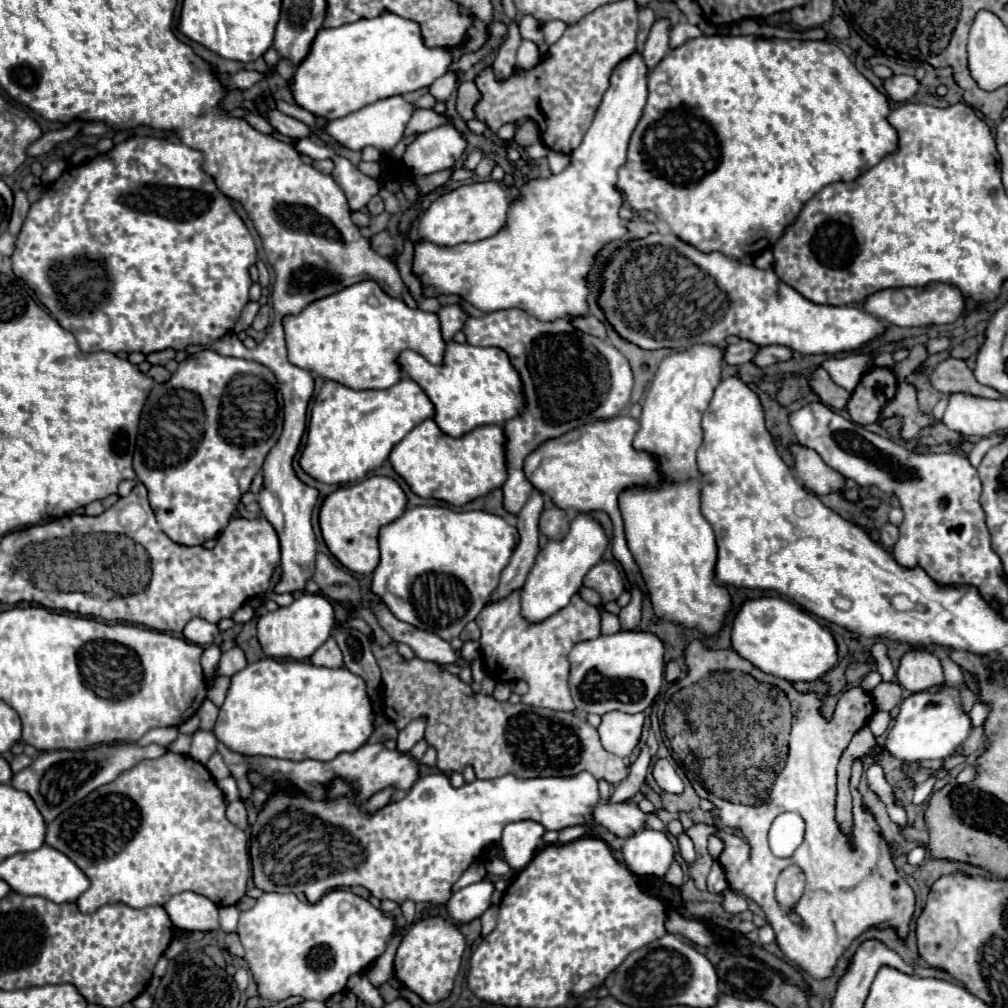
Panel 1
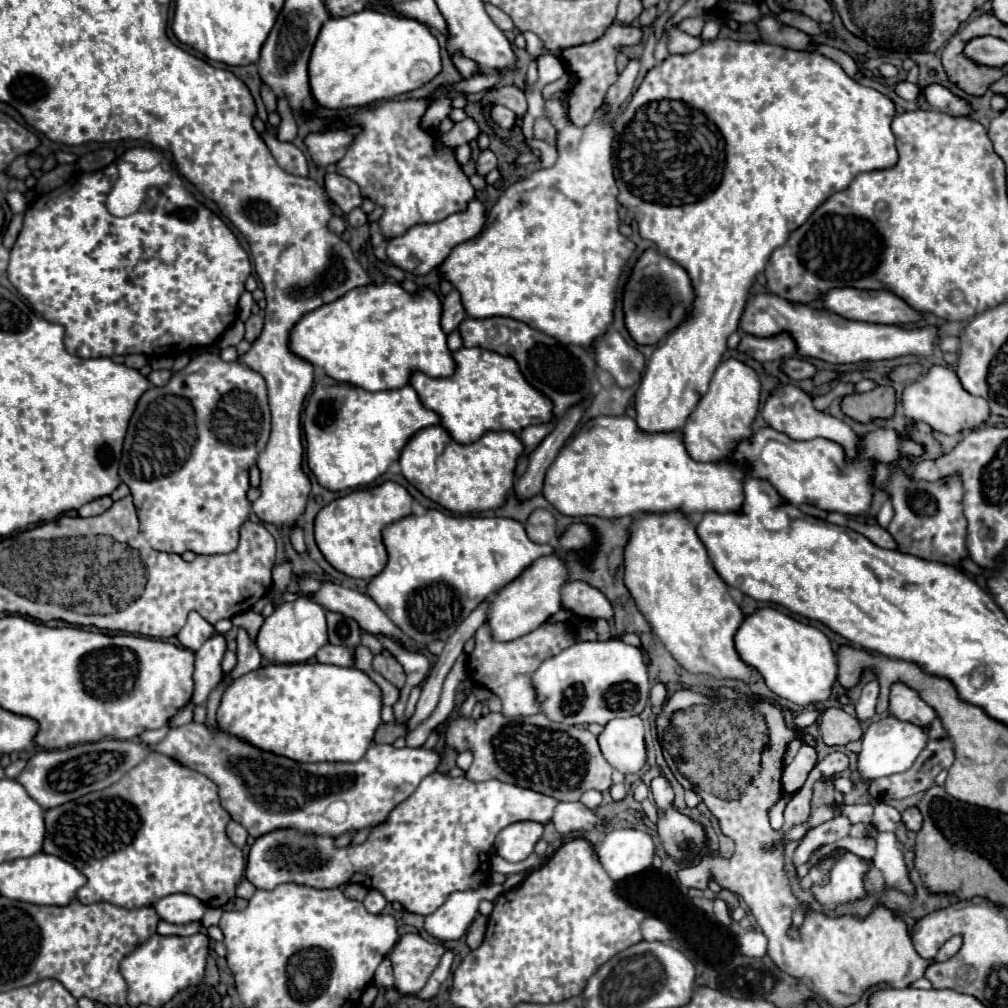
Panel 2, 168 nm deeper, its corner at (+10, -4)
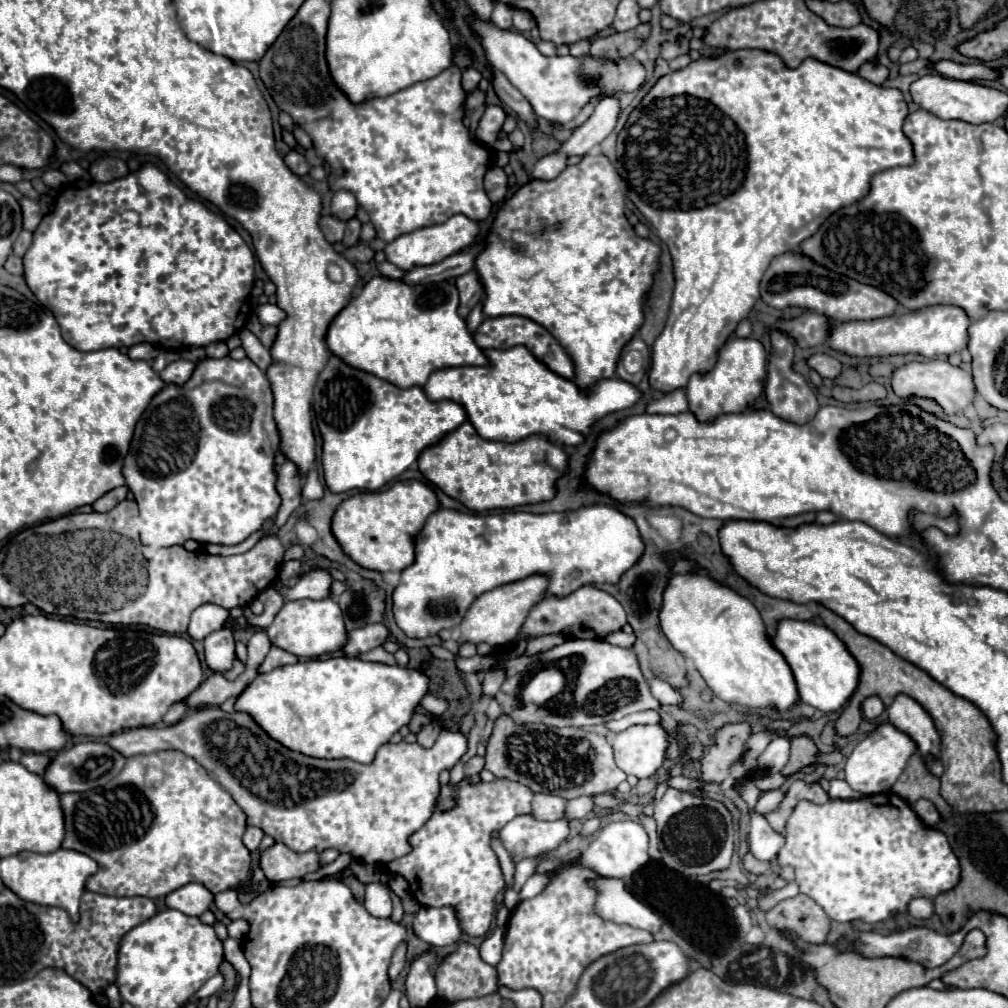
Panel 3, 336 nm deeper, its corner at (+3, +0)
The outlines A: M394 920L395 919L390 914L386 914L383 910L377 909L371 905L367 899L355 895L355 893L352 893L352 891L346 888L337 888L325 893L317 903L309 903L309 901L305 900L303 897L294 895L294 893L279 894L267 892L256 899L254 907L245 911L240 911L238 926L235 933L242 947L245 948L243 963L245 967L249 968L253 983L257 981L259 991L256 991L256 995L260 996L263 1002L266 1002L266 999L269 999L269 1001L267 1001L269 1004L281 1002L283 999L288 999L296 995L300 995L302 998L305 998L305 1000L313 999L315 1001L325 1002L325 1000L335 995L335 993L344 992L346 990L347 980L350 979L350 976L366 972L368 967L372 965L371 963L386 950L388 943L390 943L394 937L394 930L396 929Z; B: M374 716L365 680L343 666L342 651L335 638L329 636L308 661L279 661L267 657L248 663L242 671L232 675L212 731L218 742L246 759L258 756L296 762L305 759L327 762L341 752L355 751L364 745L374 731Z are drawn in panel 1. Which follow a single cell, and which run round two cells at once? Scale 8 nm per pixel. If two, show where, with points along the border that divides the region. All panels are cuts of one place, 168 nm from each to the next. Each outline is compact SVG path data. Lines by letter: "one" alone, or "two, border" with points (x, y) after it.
A: one
B: two, border (307, 661), (317, 666), (342, 666)

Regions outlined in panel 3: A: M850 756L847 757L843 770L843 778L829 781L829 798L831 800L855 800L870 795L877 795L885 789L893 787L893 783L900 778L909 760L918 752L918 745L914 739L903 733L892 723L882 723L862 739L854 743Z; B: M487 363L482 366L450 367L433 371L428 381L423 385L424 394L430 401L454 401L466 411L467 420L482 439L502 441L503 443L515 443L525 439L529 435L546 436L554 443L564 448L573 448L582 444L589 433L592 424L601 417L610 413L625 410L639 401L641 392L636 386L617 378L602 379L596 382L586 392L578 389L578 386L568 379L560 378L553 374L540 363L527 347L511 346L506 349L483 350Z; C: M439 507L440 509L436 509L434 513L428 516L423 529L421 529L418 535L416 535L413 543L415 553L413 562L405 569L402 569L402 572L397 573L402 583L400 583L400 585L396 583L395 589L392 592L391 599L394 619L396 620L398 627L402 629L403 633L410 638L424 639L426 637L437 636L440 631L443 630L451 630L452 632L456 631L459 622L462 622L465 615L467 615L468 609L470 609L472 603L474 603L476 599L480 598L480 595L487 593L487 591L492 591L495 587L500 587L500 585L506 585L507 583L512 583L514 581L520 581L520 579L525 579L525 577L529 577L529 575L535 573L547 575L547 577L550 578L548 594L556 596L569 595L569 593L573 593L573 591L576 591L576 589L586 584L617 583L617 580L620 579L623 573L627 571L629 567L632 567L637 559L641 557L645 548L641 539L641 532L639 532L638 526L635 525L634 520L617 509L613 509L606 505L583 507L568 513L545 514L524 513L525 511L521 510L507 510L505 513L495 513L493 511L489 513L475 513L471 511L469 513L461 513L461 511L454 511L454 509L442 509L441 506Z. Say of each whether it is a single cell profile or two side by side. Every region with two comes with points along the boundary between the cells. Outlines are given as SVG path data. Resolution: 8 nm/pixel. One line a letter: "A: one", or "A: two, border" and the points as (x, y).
A: two, border (843, 778), (854, 789), (867, 795)
B: one
C: one

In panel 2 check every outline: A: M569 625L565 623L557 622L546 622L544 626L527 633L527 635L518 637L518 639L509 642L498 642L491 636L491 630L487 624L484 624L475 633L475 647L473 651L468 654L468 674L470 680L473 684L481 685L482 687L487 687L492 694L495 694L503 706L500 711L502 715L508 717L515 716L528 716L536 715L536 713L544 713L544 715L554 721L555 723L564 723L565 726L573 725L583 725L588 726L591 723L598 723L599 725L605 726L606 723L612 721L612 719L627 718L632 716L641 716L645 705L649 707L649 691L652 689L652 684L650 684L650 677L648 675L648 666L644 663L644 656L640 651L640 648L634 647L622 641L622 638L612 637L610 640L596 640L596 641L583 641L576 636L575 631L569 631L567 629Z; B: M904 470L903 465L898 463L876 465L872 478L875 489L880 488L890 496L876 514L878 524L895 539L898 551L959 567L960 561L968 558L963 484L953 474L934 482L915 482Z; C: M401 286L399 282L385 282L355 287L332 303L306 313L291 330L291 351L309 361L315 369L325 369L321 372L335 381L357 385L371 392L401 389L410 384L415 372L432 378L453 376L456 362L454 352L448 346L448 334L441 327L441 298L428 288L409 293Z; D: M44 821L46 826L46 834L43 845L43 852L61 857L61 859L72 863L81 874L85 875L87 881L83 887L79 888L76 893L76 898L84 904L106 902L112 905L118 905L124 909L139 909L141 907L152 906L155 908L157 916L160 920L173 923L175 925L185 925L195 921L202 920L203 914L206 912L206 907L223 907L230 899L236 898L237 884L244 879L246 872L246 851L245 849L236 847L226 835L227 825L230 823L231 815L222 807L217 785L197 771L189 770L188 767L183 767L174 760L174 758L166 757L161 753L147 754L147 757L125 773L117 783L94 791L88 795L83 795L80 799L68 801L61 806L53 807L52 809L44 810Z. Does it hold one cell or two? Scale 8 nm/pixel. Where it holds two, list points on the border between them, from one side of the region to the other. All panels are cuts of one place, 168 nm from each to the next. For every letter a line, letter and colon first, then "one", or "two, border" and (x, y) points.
A: two, border (579, 639), (566, 646), (557, 654), (549, 656), (531, 674), (531, 684), (542, 711)
B: two, border (891, 499), (893, 515), (886, 528)
C: one
D: two, border (152, 906), (162, 896), (173, 892), (192, 894), (206, 906)

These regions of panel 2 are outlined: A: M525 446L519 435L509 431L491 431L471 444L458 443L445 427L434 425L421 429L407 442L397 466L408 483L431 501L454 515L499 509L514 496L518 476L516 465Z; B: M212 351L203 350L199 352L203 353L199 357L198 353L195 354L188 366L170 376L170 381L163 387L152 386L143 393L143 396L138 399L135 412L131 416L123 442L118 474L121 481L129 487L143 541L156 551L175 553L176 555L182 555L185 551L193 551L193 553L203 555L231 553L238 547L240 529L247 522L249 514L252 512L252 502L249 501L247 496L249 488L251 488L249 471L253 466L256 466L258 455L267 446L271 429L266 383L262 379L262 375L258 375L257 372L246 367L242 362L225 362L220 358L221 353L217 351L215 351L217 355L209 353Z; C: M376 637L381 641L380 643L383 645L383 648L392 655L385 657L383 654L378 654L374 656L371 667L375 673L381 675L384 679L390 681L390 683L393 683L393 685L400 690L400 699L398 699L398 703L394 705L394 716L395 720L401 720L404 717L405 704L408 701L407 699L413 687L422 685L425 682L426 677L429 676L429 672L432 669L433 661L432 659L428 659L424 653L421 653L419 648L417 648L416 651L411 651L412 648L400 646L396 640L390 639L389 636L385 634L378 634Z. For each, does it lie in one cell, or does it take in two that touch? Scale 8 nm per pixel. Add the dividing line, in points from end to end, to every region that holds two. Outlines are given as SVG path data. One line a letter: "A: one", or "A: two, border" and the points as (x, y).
A: one
B: one
C: two, border (391, 655), (400, 664), (405, 673), (405, 681), (400, 689)

